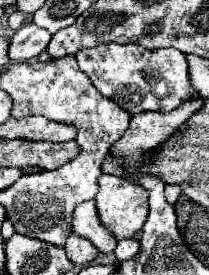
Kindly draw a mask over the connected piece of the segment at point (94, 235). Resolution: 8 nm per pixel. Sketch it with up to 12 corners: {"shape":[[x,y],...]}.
{"shape":[[95,201],[73,209],[73,233],[103,253],[117,245],[101,225]]}

